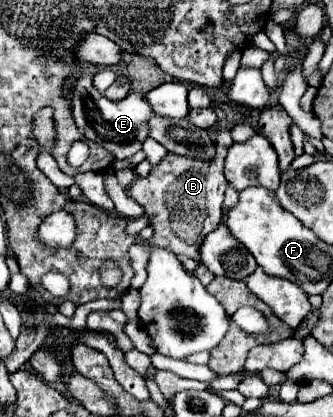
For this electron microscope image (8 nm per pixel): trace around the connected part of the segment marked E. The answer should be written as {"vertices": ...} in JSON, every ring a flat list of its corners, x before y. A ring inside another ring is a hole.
{"vertices":[[83,71,73,91,73,115,77,129,83,133,83,137,103,145,109,153,115,155,115,159,127,159,141,151,143,141,149,137,147,121,151,119,153,109,147,103,145,95,139,91,131,91,121,101,109,101,93,87,93,75]]}

